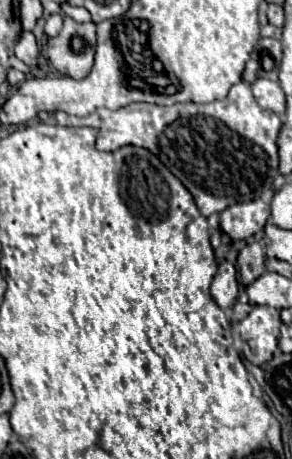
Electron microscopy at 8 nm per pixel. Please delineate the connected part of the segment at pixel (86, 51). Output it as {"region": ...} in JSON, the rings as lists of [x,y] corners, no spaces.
{"region":[[[64,17],[62,31],[46,45],[50,65],[72,79],[84,79],[94,63],[96,25]]]}

